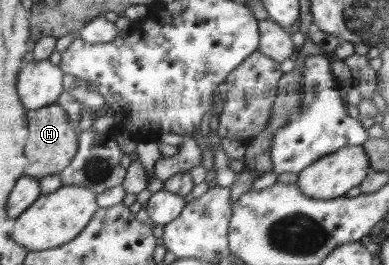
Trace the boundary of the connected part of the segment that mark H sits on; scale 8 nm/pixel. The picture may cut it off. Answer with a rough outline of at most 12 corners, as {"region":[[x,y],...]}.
{"region":[[65,108],[30,110],[25,175],[60,174],[78,153]]}

